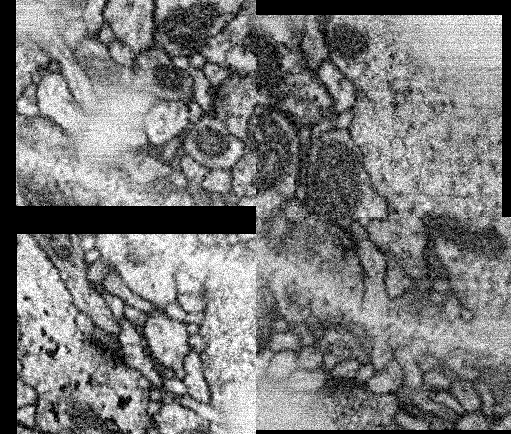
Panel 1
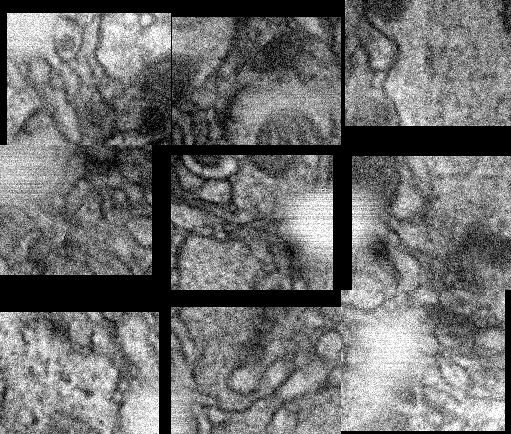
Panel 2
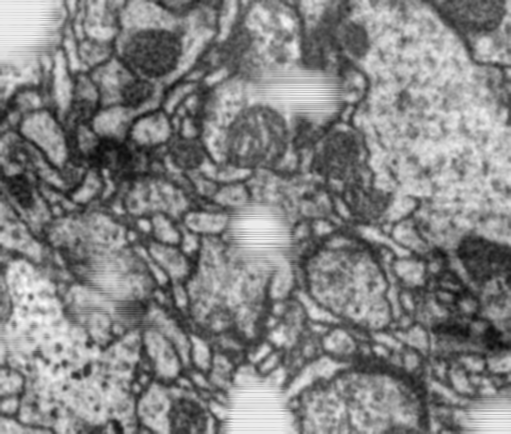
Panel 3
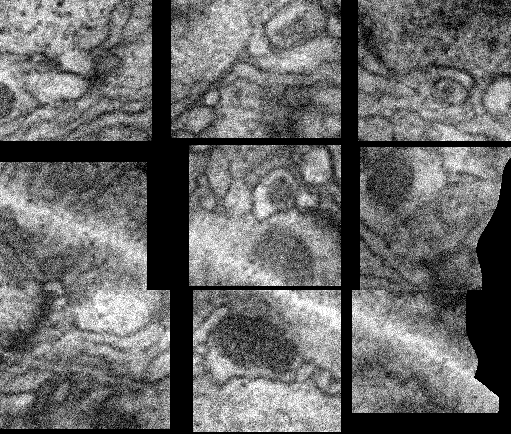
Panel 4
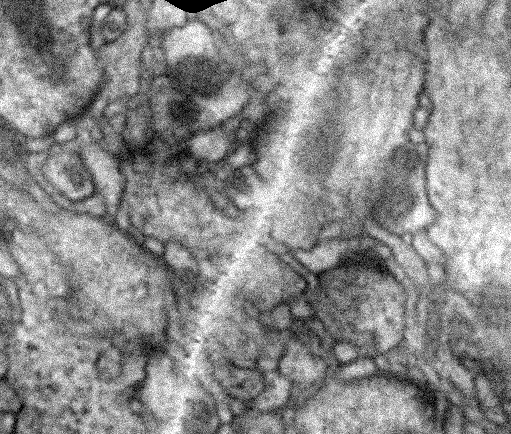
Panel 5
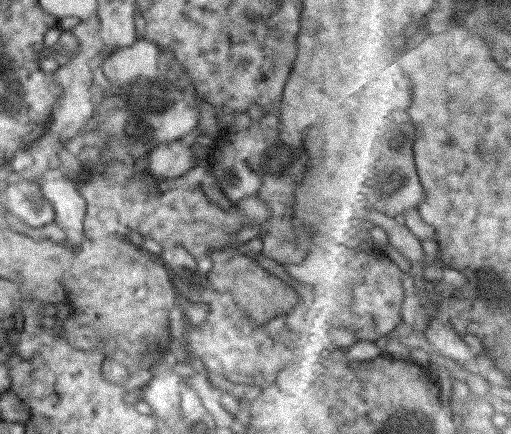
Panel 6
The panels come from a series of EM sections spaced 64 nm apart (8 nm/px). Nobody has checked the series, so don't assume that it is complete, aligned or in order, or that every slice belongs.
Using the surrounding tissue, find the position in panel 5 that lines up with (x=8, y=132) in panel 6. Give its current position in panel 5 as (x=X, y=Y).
(x=52, y=104)

